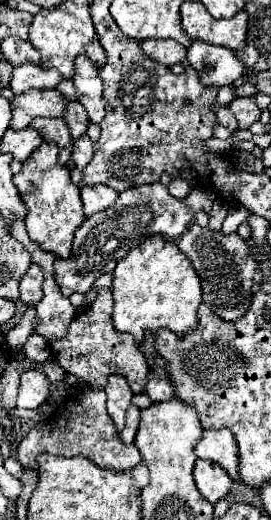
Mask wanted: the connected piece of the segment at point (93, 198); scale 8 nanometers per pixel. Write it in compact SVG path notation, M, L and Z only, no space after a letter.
M106 185L82 187L80 195L82 195L86 217L112 207L112 203L116 203L116 199L118 199L118 193L112 187L106 187Z

